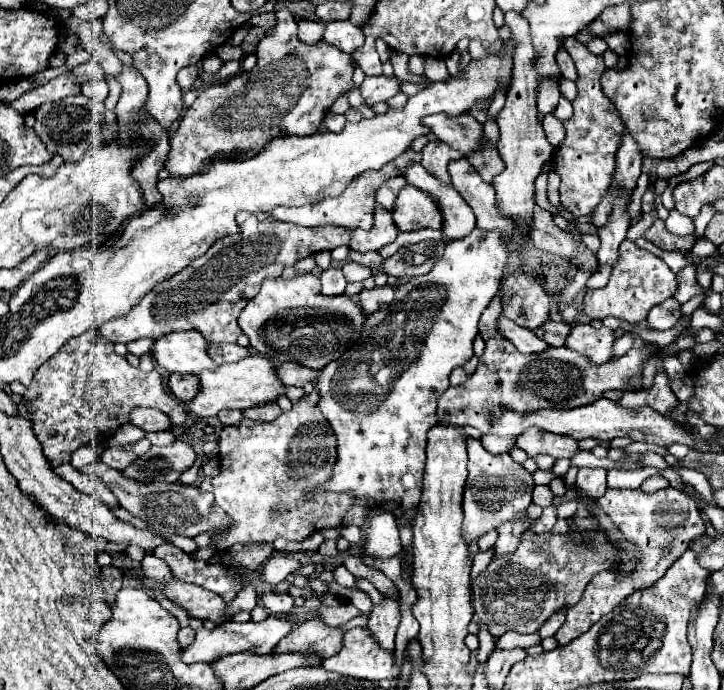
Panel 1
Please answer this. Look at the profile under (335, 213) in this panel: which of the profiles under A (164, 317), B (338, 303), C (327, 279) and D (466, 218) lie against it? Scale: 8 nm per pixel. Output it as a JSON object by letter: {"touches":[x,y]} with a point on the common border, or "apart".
{"A":{"touches":[307,226]},"B":"apart","C":"apart","D":{"touches":[407,164]}}

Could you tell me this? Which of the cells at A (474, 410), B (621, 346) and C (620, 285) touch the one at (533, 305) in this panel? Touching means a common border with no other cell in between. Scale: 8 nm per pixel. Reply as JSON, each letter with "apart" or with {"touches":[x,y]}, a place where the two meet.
{"A":{"touches":[501,301]},"B":"apart","C":"apart"}

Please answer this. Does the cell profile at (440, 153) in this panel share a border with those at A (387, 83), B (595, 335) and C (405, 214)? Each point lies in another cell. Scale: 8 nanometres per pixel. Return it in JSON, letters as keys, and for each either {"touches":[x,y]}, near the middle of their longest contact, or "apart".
{"A":"apart","B":"apart","C":"apart"}

